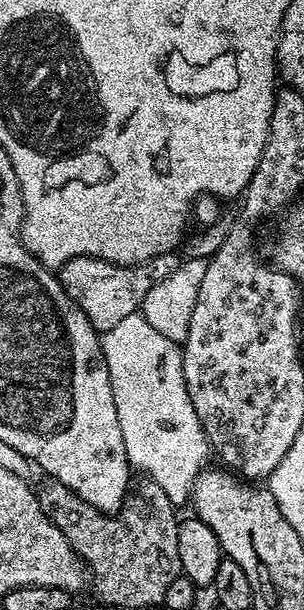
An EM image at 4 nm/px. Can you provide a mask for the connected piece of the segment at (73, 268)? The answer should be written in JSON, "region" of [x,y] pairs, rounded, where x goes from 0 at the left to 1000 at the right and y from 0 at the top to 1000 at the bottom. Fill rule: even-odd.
{"region":[[[559,416],[520,420],[500,431],[385,434],[309,420],[263,420],[234,423],[194,441],[194,457],[207,475],[250,495],[260,508],[286,515],[299,534],[329,548],[461,507],[470,489],[484,489],[484,475],[497,475],[520,454],[553,452],[582,439],[589,426],[576,421]]]}

